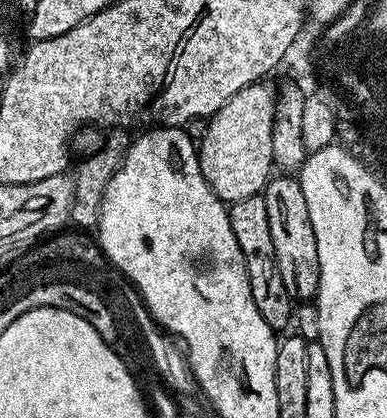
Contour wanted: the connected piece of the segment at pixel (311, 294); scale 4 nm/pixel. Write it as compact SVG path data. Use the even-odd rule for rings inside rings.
M274 176L266 184L264 197L268 204L272 248L276 248L276 268L280 268L284 288L288 288L288 296L292 300L309 303L318 296L320 260L316 252L316 232L312 232L312 220L308 220L308 203L304 201L304 192L297 177Z

